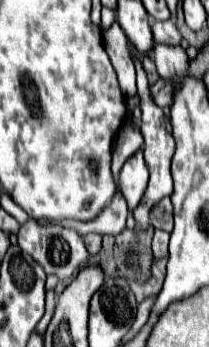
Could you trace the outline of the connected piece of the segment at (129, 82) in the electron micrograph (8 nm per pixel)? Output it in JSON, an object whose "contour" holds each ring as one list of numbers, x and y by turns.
{"contour":[[115,22,109,30,103,32,103,40,105,40,105,50,111,58,111,64,117,72,119,78,119,86,123,90,125,96,135,96,137,94,137,86,135,86,135,66,131,64,131,56,129,56,129,44,127,44,127,36,121,30,121,26]]}

